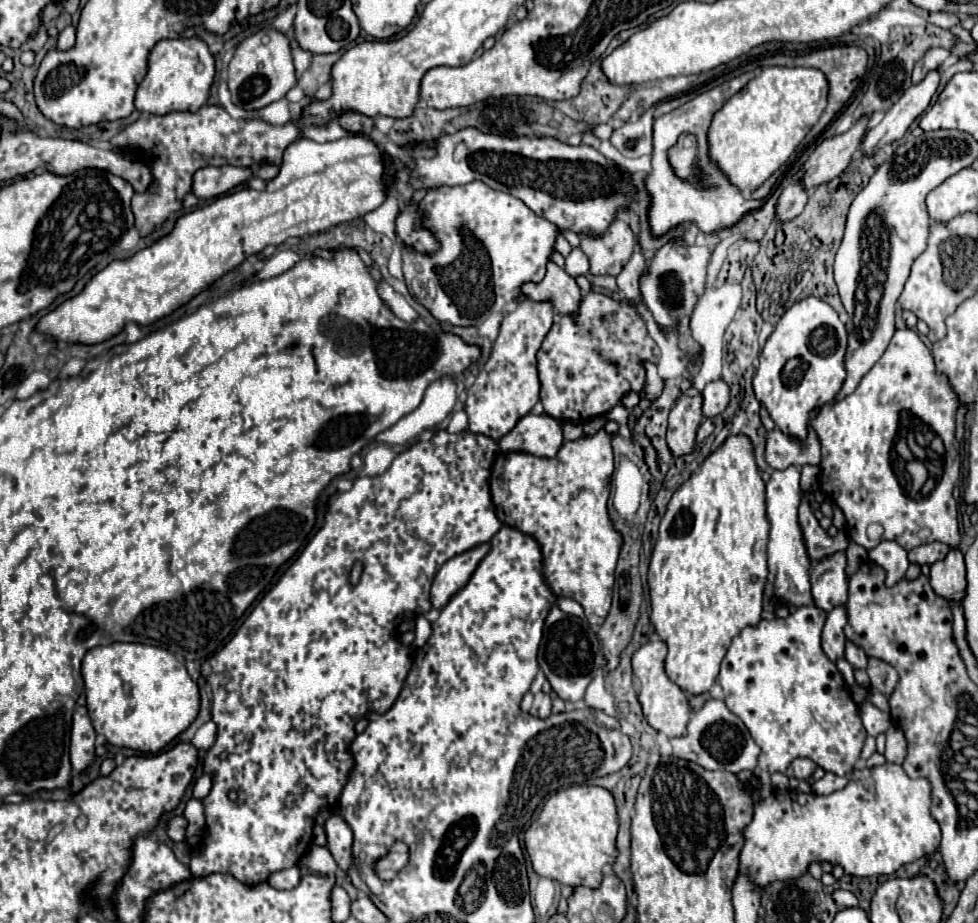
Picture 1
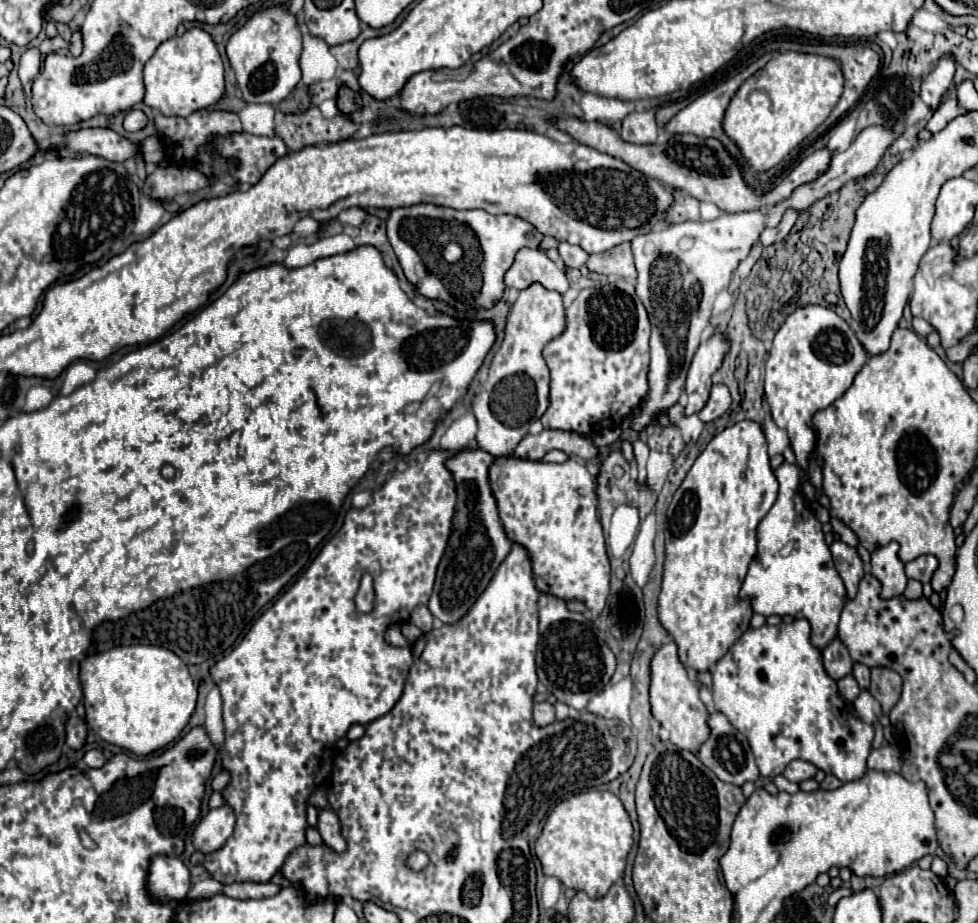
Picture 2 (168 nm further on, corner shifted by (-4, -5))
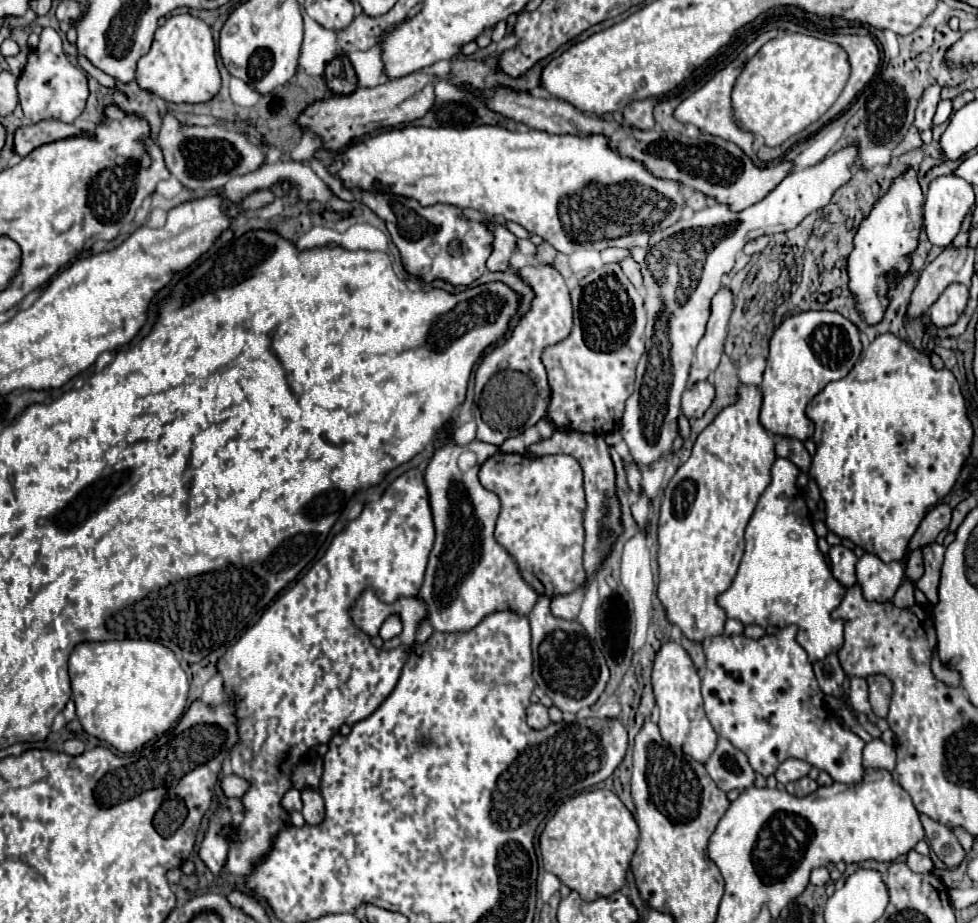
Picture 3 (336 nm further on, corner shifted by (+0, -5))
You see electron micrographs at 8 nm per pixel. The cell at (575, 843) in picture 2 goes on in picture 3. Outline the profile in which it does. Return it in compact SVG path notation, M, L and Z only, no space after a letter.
M585 791L565 801L547 821L539 837L543 867L545 871L557 875L563 885L577 891L583 901L609 897L625 885L637 837L639 829L633 815L613 791Z

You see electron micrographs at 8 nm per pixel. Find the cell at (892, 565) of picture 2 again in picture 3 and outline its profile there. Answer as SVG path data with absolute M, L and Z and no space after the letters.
M865 553L857 563L857 581L867 601L891 601L903 577L899 561L883 563L875 553Z

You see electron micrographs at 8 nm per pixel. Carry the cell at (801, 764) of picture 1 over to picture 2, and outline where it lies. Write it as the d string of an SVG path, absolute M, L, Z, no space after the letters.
M797 759L797 761L791 761L791 763L785 767L783 777L787 777L787 779L793 781L793 783L801 783L801 781L805 781L805 779L811 779L811 777L815 775L815 771L817 771L815 765Z

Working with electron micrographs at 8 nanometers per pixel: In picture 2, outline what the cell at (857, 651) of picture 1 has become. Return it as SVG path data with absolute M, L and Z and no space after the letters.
M855 663L853 665L853 677L857 679L857 683L859 683L861 689L867 689L869 687L869 667Z

